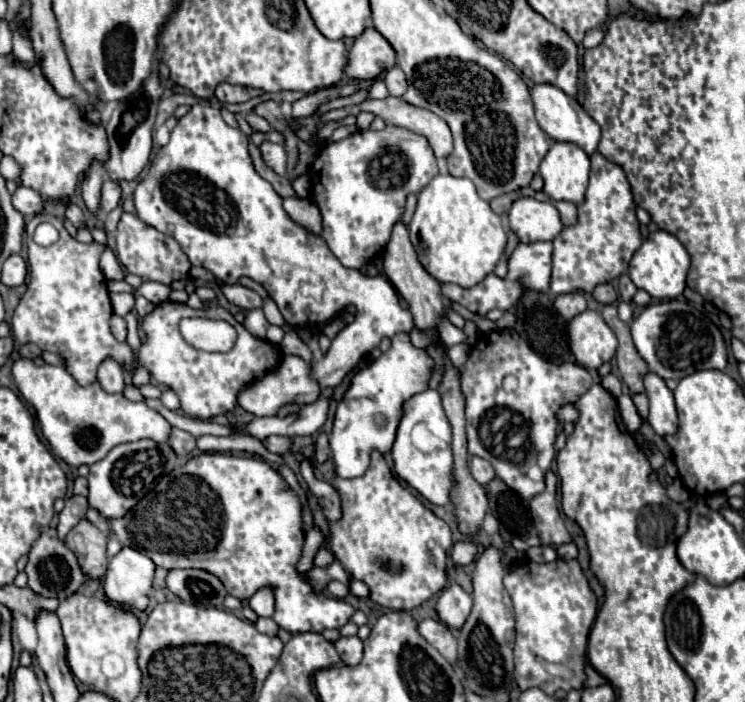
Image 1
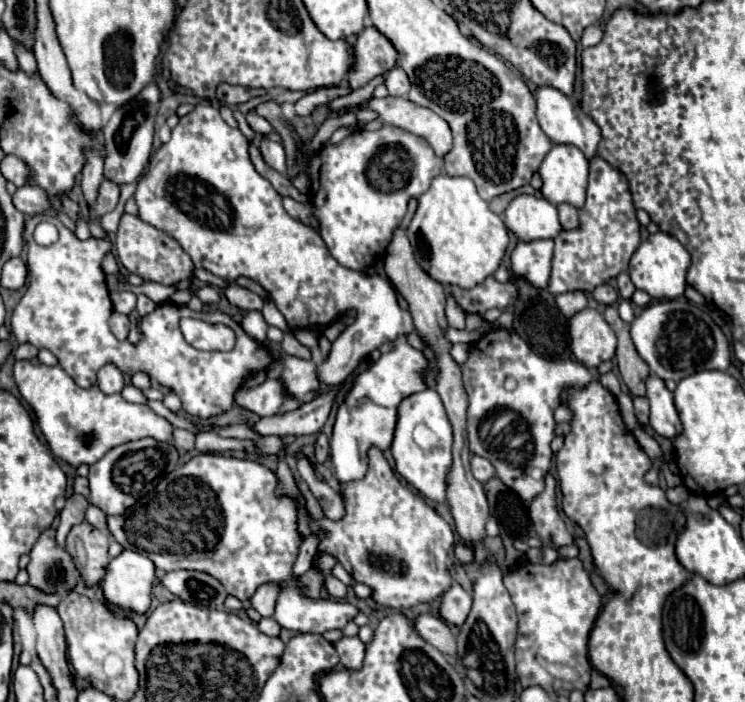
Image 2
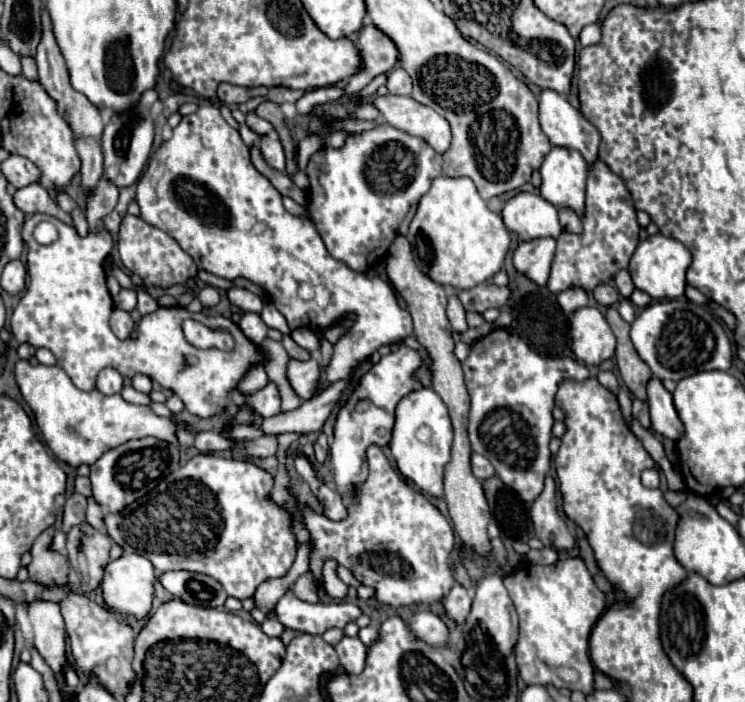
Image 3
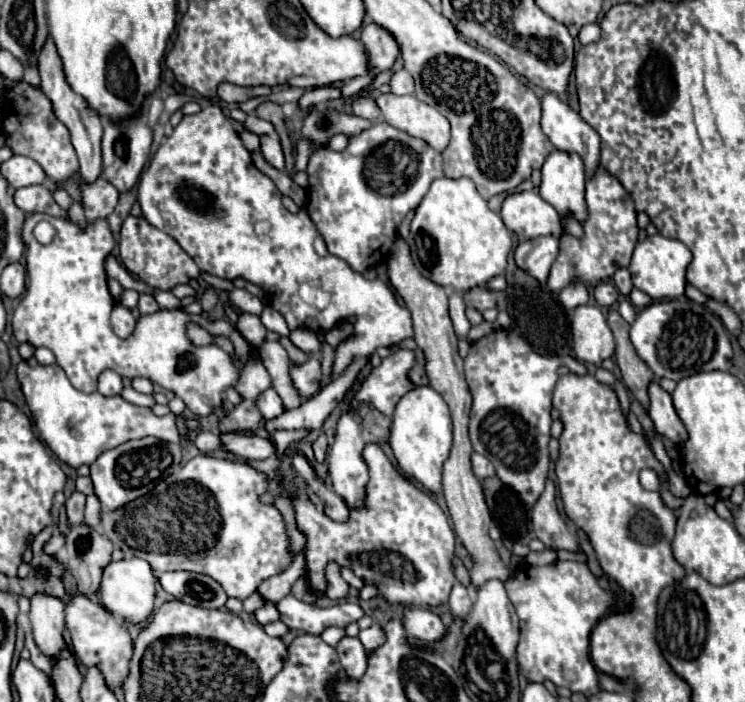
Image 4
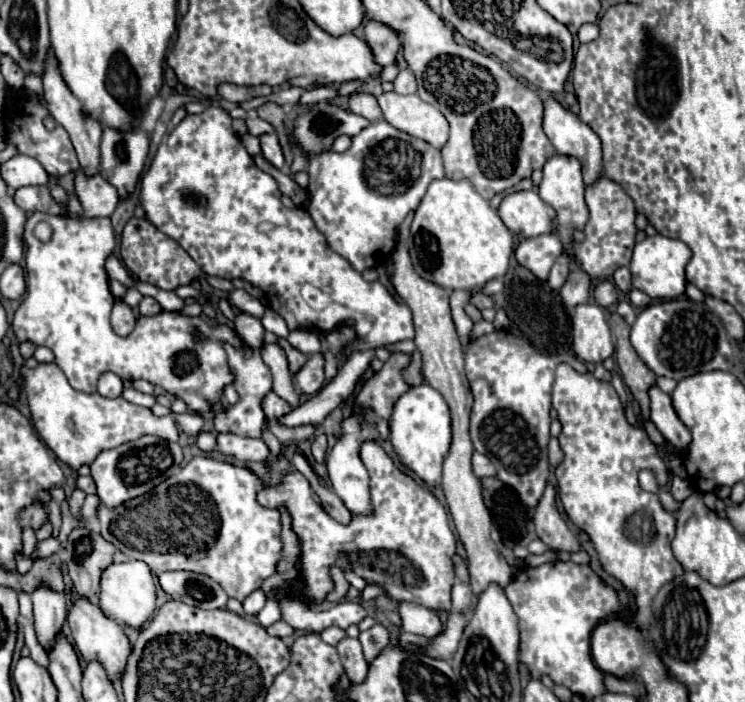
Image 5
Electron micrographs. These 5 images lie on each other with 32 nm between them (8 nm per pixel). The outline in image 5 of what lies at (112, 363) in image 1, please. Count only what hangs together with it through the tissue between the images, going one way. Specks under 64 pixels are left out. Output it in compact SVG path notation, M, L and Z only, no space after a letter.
M104 372L98 380L98 392L106 398L116 398L122 394L122 378L114 372Z

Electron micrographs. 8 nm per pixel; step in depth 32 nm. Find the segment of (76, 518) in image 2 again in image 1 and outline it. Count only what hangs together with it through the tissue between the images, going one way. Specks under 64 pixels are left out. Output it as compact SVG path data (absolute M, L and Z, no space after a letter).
M74 495L65 501L63 510L58 514L59 523L57 526L58 537L64 541L66 534L78 524L78 520L85 517L88 510L87 498Z

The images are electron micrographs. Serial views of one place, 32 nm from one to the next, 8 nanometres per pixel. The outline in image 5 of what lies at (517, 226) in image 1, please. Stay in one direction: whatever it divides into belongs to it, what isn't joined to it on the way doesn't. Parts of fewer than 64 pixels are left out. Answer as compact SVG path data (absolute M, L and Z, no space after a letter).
M534 190L508 194L498 214L518 238L534 238L556 232L556 212Z

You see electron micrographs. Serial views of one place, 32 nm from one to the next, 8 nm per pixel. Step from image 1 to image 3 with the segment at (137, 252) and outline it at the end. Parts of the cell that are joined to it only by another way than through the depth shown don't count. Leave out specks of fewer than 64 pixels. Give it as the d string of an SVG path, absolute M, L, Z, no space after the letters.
M126 214L122 218L120 224L120 232L118 232L118 252L120 252L120 260L124 264L124 268L130 274L138 274L144 284L156 284L162 288L174 286L174 284L184 284L186 280L196 276L196 264L192 262L192 258L180 248L180 244L168 236L164 230L158 230L150 224L146 224L142 218L138 216L130 216Z

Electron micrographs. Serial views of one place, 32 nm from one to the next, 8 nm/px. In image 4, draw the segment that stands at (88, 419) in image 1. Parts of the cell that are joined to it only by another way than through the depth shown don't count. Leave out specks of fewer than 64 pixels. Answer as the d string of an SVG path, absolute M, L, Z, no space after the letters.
M22 360L16 366L16 374L42 440L62 462L72 468L82 464L90 466L102 452L144 436L154 436L164 442L180 442L174 414L156 416L150 408L130 404L118 394L102 396L100 392L80 392L56 364L28 366L28 362Z

